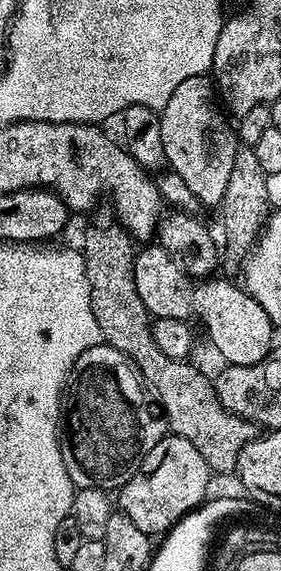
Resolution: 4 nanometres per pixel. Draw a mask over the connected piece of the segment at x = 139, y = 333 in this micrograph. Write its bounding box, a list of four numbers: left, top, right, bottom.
[83,221,255,472]

